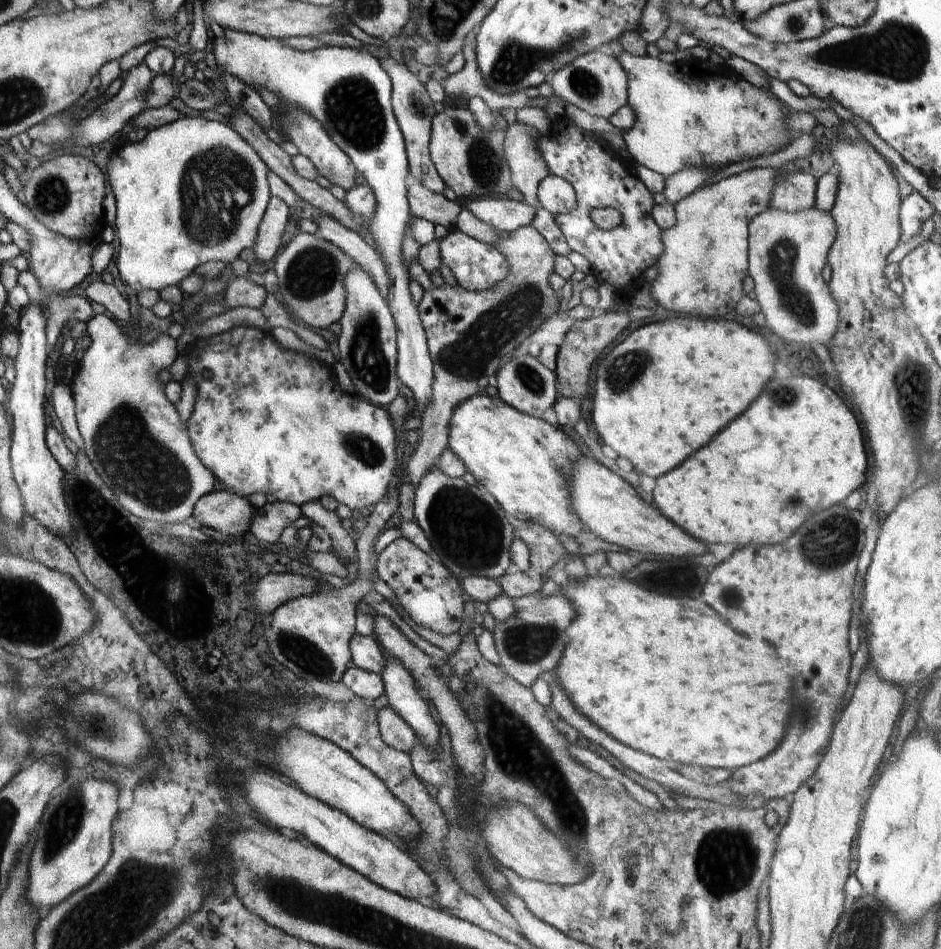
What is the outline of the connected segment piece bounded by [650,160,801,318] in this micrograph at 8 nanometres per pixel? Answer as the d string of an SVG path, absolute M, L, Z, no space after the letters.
M796 160L780 168L756 167L741 174L714 182L712 186L698 188L693 194L680 200L674 208L677 224L661 232L664 252L657 262L658 277L654 280L652 298L666 310L684 312L700 318L722 318L732 312L738 300L744 296L743 282L748 270L748 224L755 216L770 209L772 190L780 176L788 172L800 172Z

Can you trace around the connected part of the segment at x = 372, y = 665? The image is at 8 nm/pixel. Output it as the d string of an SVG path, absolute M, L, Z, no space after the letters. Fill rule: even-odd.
M357 632L349 643L350 659L357 668L382 676L388 655L383 654L372 636L361 636Z

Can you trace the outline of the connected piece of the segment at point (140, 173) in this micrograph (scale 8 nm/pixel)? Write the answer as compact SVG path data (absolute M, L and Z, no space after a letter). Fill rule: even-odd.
M202 115L196 116L196 118L177 119L175 122L153 129L140 142L120 144L110 154L108 164L106 164L106 172L109 176L112 192L116 196L116 234L118 234L121 247L116 264L122 281L127 283L137 294L144 290L160 292L167 287L180 286L182 280L191 275L196 268L206 264L206 262L222 261L226 264L235 262L245 248L253 248L256 243L258 226L272 198L267 180L269 171L260 156L252 149L252 146L247 144L228 124L206 120Z

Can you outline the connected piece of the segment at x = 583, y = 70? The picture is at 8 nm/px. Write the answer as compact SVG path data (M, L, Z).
M598 49L578 56L562 70L550 72L545 82L552 87L554 96L562 98L566 104L574 105L591 116L610 119L614 112L628 105L628 76L624 68L620 66L617 58L606 56Z

